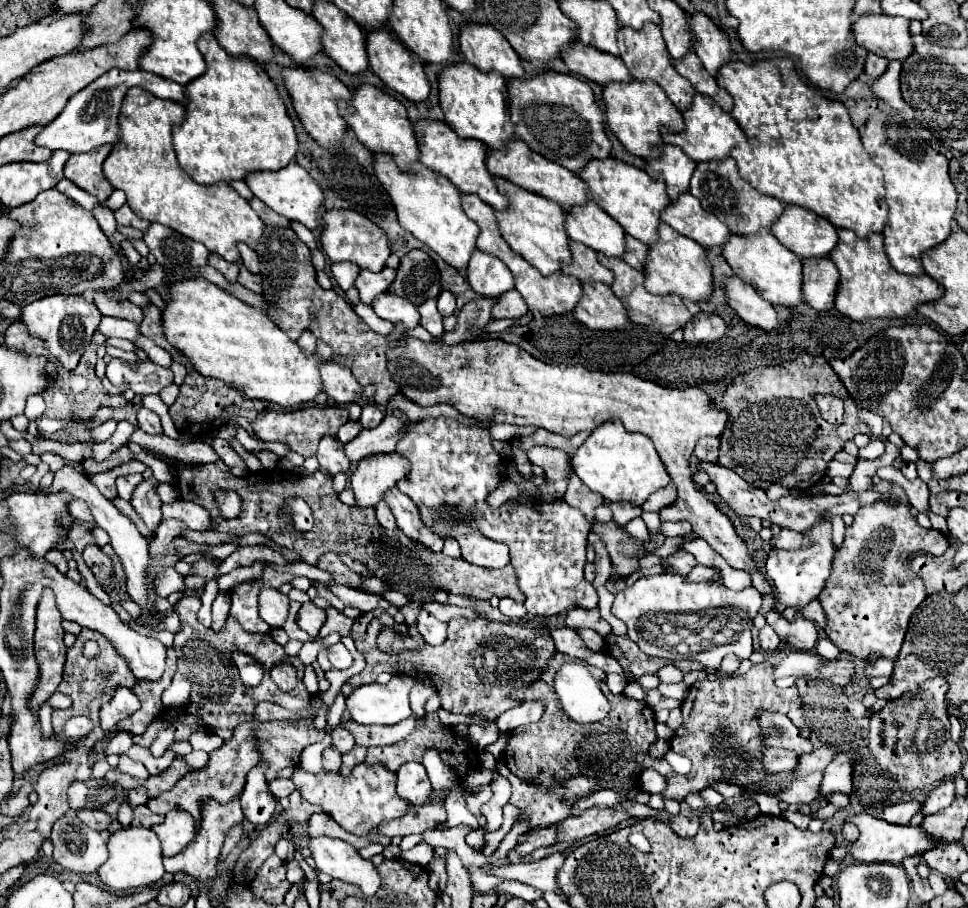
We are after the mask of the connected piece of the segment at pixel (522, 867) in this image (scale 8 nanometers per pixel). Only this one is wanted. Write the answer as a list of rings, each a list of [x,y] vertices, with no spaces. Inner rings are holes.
[[[554,852],[550,856],[546,856],[546,860],[538,860],[538,862],[520,862],[520,864],[500,864],[496,868],[490,868],[488,872],[500,878],[508,878],[508,880],[518,880],[522,884],[540,888],[540,890],[552,890],[558,892],[556,888],[556,872],[558,868],[564,864],[568,852]]]

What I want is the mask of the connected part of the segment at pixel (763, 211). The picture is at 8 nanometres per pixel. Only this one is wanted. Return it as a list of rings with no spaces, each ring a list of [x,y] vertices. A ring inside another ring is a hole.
[[[726,158],[726,162],[698,164],[690,180],[690,194],[700,200],[704,210],[716,214],[716,218],[720,218],[732,230],[732,234],[738,236],[758,234],[762,228],[770,230],[784,212],[784,204],[780,200],[760,194],[752,184],[738,176],[738,166],[732,158]]]

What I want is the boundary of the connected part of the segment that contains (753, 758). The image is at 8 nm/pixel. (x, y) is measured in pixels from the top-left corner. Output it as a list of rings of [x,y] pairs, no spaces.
[[[752,664],[752,668],[736,678],[724,680],[702,680],[690,686],[686,700],[682,702],[684,722],[670,740],[670,748],[692,760],[694,768],[690,774],[670,774],[668,788],[662,792],[664,798],[684,800],[688,792],[700,792],[712,782],[730,782],[742,788],[762,786],[768,780],[768,774],[762,770],[762,750],[760,746],[760,728],[756,722],[758,710],[782,712],[786,714],[802,732],[808,736],[808,726],[802,716],[802,700],[796,686],[780,690],[774,686],[772,664]]]

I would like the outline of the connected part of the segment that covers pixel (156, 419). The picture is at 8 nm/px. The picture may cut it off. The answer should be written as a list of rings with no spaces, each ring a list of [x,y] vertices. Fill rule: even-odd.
[[[140,408],[138,412],[138,428],[148,432],[148,434],[160,434],[162,432],[162,424],[160,424],[160,416],[148,408]]]

